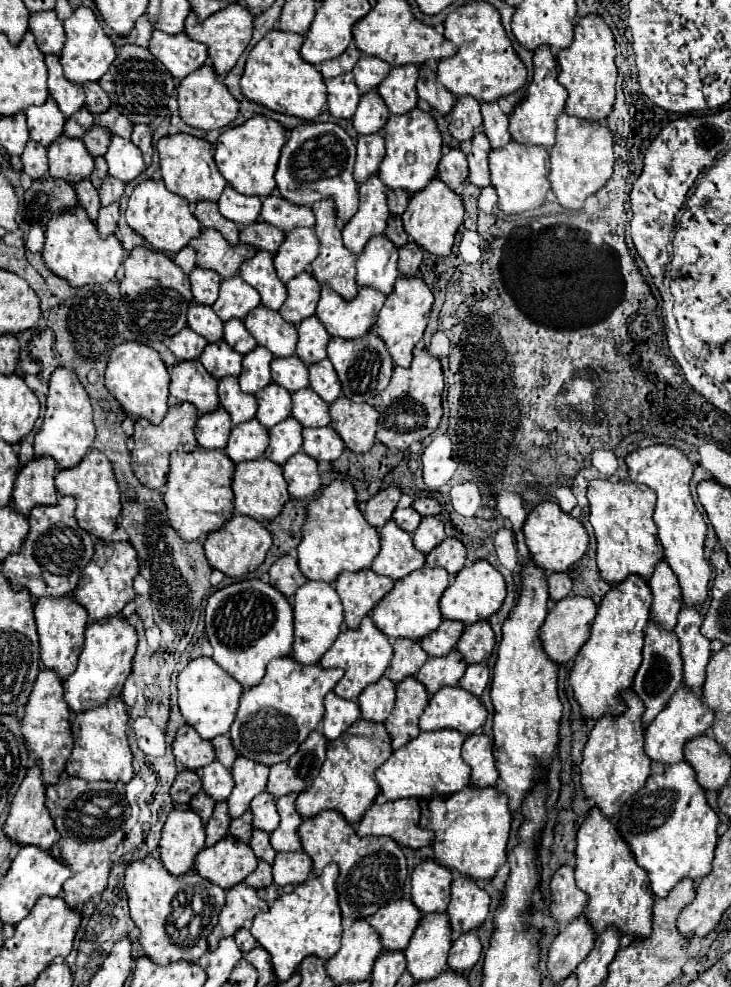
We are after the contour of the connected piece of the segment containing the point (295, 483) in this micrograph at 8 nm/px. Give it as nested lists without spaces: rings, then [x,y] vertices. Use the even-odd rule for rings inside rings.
[[[298,451],[296,457],[282,465],[284,479],[288,483],[288,491],[292,497],[308,499],[320,489],[320,475],[316,465],[316,459],[304,455],[302,451]]]

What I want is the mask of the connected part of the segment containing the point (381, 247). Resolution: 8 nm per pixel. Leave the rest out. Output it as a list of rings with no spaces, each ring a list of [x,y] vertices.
[[[372,237],[368,245],[364,245],[364,253],[360,253],[356,261],[356,285],[368,285],[384,295],[388,295],[394,287],[396,277],[400,275],[398,267],[398,249],[396,245],[384,237]]]

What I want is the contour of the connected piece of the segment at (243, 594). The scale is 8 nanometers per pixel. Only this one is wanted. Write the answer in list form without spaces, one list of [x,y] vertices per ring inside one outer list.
[[[260,579],[226,585],[208,597],[206,635],[214,647],[212,659],[240,681],[244,689],[250,689],[262,681],[270,659],[292,651],[292,605],[274,585]]]

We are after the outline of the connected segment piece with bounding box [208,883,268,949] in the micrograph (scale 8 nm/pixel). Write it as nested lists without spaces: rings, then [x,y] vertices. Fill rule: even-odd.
[[[244,883],[236,885],[236,889],[226,891],[226,905],[220,913],[220,921],[214,927],[214,931],[208,937],[210,949],[216,949],[218,941],[234,935],[240,927],[246,925],[246,921],[252,921],[256,913],[266,911],[268,903],[256,895],[256,889],[250,885],[246,887]]]

